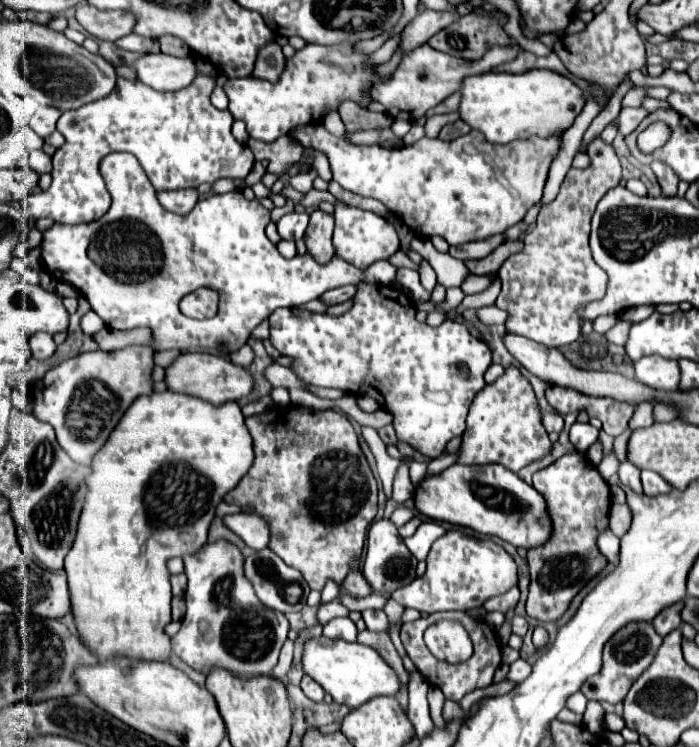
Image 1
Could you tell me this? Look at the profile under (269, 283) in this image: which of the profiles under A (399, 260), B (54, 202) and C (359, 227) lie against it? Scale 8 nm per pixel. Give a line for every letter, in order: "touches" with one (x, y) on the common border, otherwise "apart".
A: touches (392, 263)
B: touches (106, 186)
C: touches (352, 264)

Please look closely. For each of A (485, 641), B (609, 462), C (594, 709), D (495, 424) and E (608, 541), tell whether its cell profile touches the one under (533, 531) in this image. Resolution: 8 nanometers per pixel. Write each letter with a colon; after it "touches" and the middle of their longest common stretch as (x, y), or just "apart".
A: apart
B: apart
C: apart
D: touches (489, 463)
E: apart

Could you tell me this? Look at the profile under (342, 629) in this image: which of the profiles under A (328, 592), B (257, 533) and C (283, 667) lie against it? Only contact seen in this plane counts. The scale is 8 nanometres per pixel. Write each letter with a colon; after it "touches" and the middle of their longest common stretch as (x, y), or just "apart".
A: apart
B: apart
C: apart

